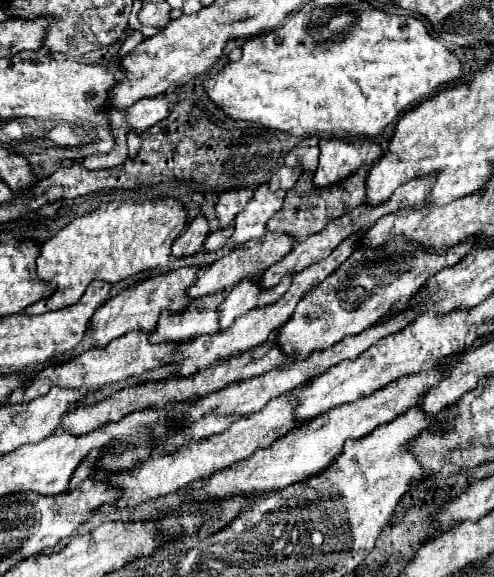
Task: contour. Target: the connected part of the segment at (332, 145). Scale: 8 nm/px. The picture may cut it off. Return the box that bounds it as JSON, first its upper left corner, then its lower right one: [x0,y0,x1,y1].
[314,139,382,187]

